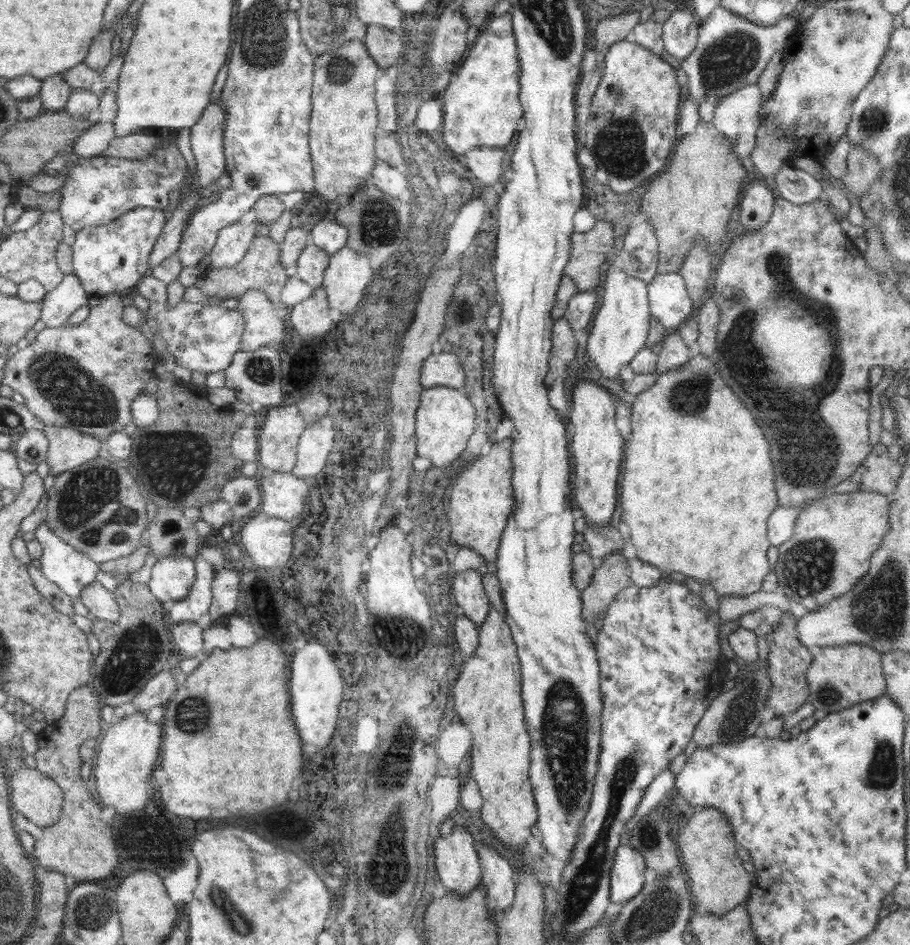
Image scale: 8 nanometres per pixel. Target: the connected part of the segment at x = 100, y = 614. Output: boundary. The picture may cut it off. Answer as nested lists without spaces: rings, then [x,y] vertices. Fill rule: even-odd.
[[[97,580],[82,590],[80,599],[82,604],[88,608],[92,618],[116,622],[121,617],[120,607],[113,593]]]

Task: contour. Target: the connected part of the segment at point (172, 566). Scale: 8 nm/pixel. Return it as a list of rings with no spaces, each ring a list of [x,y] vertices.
[[[187,556],[158,558],[152,566],[147,588],[163,604],[188,596],[195,581],[195,562]]]

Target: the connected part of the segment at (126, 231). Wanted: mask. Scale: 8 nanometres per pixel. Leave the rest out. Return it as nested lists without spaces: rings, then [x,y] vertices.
[[[141,208],[126,212],[108,225],[86,227],[76,232],[75,242],[71,246],[73,274],[80,279],[89,296],[124,294],[149,274],[149,256],[167,219],[168,211]]]

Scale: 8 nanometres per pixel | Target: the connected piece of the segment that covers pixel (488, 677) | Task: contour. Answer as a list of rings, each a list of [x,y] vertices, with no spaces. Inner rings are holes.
[[[489,608],[486,620],[479,626],[479,643],[476,650],[464,658],[464,670],[454,686],[454,710],[459,719],[470,730],[473,745],[470,749],[472,763],[470,776],[479,786],[483,800],[481,817],[486,828],[494,833],[515,855],[526,848],[526,840],[531,836],[531,828],[536,826],[537,808],[529,779],[530,766],[530,730],[527,728],[521,697],[521,664],[517,655],[517,646],[513,641],[510,622],[498,609]]]

